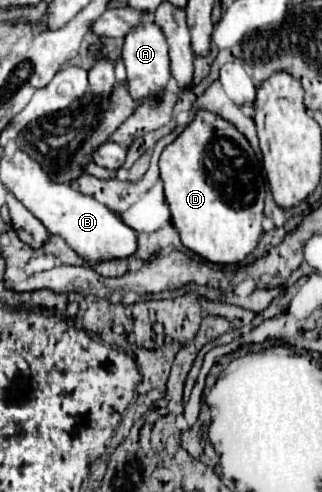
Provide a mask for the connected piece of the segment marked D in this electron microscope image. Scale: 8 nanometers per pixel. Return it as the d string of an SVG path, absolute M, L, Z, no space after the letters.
M197 110L195 118L185 126L185 130L163 148L159 168L165 186L165 200L183 246L215 264L239 264L255 250L259 234L263 232L261 220L265 178L251 144L245 140L245 136L241 136L241 132L237 132L237 128L233 128L233 124L221 120L221 116L215 112Z

